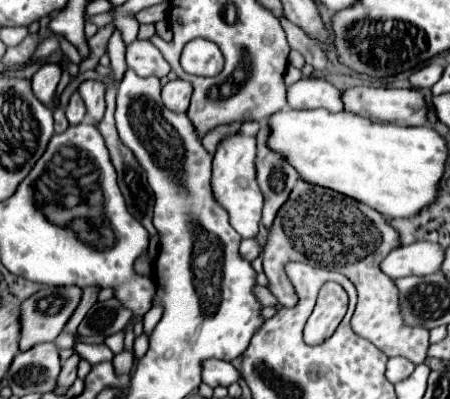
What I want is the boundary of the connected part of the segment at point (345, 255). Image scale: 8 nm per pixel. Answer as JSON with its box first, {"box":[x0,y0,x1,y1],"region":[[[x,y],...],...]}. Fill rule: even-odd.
{"box":[261,180,429,364],"region":[[[297,180],[289,200],[279,208],[269,228],[261,258],[265,274],[271,282],[271,292],[277,296],[281,306],[289,308],[297,304],[297,296],[293,296],[293,284],[287,280],[285,264],[307,262],[345,274],[359,292],[359,302],[351,318],[353,332],[373,342],[387,356],[403,356],[413,364],[423,364],[429,348],[429,330],[411,328],[403,322],[399,288],[395,286],[395,280],[383,274],[379,266],[381,260],[397,246],[401,246],[399,232],[373,208],[335,190]]]}

